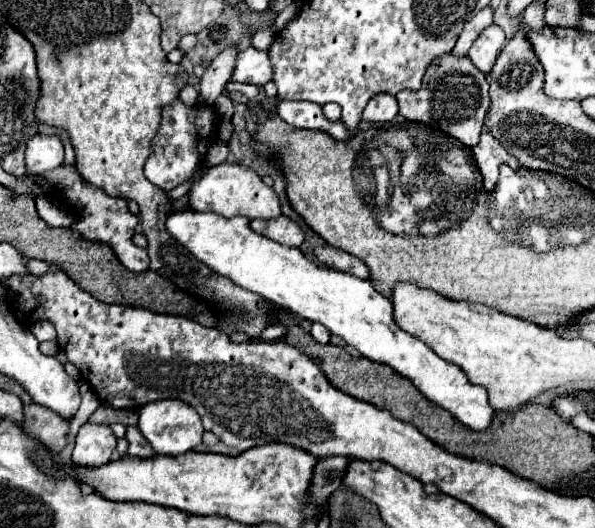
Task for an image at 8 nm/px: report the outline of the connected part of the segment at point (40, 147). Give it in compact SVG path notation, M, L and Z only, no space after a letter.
M37 134L27 142L25 176L41 176L63 164L63 144L59 136Z

